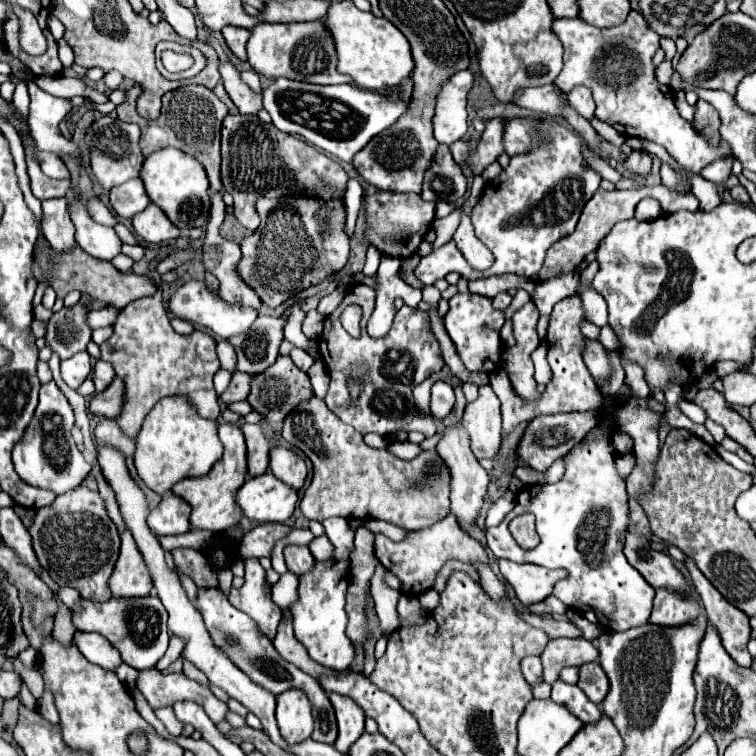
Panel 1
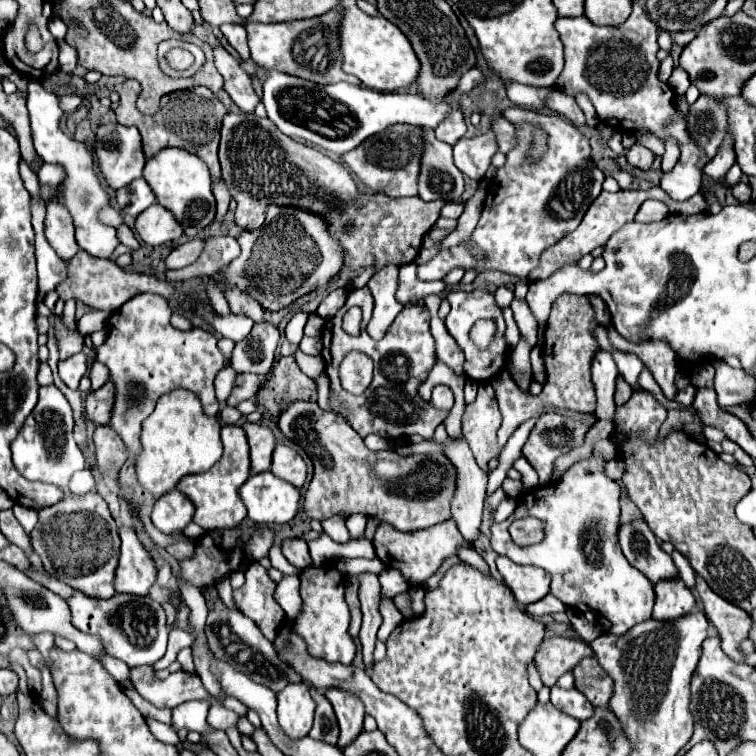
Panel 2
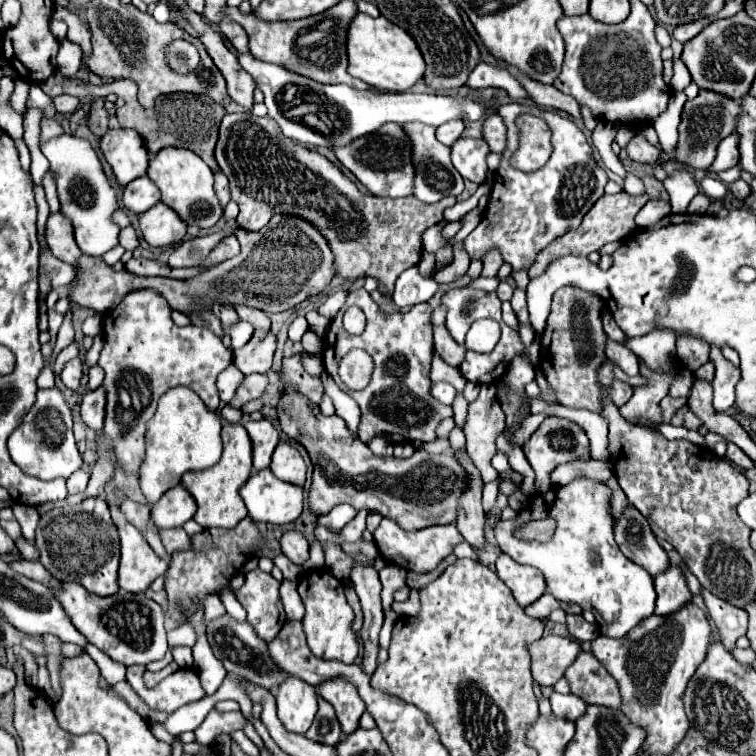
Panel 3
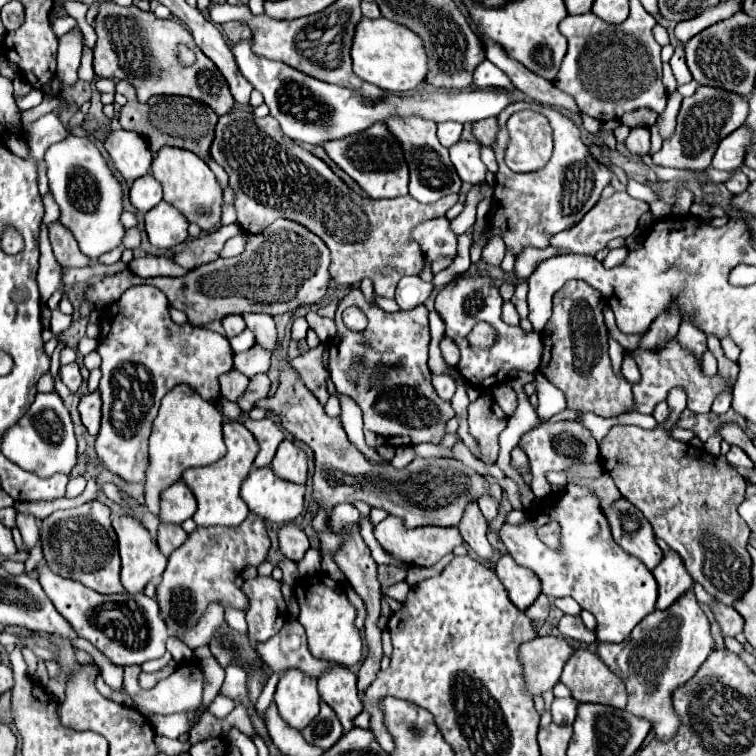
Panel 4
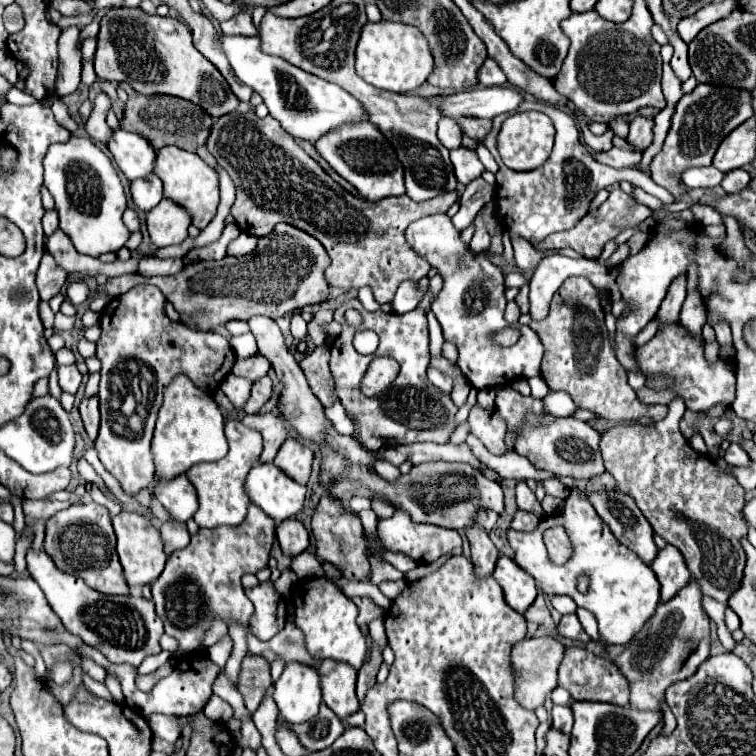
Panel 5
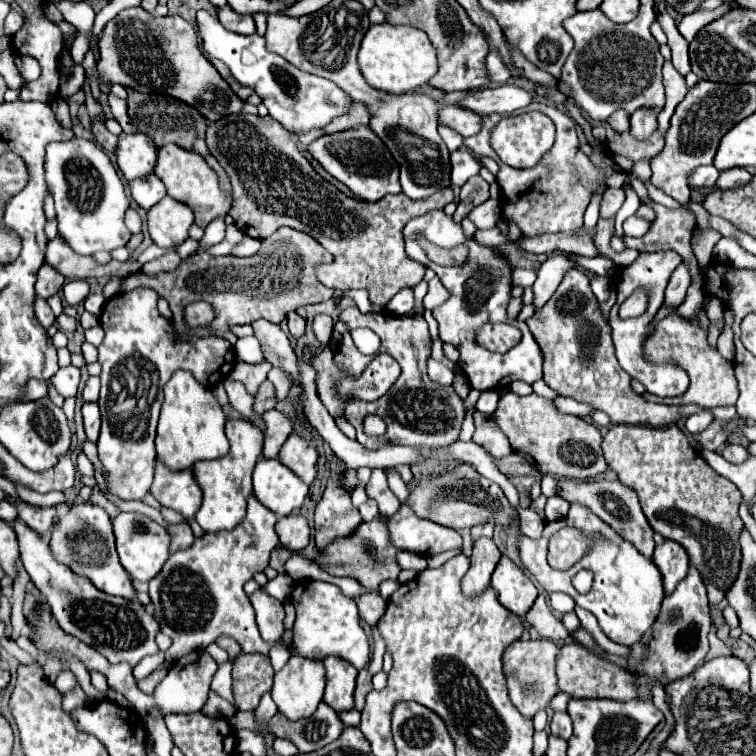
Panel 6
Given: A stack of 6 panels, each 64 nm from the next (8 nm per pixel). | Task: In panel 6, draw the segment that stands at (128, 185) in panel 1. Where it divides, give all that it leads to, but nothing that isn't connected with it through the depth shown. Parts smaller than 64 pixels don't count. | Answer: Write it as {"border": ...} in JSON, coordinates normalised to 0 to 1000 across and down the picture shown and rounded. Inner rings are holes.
{"border":[[[196,230],[190,235],[180,235],[172,241],[172,254],[180,270],[190,278],[198,278],[220,259],[220,249],[206,230]]]}

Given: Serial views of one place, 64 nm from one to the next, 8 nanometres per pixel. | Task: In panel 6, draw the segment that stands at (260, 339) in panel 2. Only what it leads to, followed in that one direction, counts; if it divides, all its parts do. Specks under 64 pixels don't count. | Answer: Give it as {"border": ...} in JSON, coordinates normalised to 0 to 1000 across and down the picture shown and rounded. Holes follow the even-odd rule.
{"border":[[[315,479],[307,487],[304,500],[307,503],[317,503],[328,513],[328,521],[339,524],[341,513],[352,503],[352,495],[354,495],[357,487],[360,487],[360,481],[354,481],[354,479],[347,479],[341,484],[333,484],[333,481],[325,481],[325,479]]]}

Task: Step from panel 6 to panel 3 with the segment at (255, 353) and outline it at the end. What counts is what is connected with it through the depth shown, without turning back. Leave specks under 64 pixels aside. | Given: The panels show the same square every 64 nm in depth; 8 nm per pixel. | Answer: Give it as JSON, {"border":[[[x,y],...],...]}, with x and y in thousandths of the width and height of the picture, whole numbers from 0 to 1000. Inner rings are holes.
{"border":[[[315,426],[312,431],[304,434],[304,444],[307,444],[307,463],[320,460],[323,455],[328,455],[328,450],[333,447],[336,434],[328,426]]]}

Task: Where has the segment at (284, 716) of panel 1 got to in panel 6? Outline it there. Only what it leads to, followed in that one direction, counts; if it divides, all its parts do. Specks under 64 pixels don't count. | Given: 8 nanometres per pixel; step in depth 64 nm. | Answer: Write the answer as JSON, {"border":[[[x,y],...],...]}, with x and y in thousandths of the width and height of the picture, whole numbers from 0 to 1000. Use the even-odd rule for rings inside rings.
{"border":[[[386,865],[378,881],[362,894],[362,907],[360,907],[360,926],[365,929],[368,939],[381,950],[381,952],[397,952],[407,950],[418,934],[426,929],[431,907],[431,889],[429,878],[423,873],[407,873],[402,868]]]}

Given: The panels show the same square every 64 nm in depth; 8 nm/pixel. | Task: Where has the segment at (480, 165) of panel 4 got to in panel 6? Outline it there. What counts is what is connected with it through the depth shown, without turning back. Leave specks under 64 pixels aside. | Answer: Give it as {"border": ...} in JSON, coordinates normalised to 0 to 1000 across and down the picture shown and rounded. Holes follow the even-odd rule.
{"border":[[[616,196],[601,198],[595,204],[595,217],[598,217],[598,228],[595,228],[598,246],[611,246],[622,233],[632,230],[635,225],[635,214]]]}

